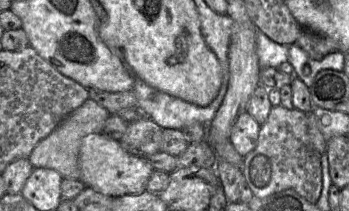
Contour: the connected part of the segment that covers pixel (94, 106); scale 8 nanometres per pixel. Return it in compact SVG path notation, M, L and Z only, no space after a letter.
M92 99L69 114L47 137L39 141L32 150L29 161L33 168L48 168L57 171L63 178L79 179L79 150L82 140L90 135L101 133L110 113Z

